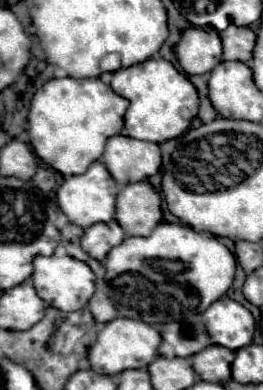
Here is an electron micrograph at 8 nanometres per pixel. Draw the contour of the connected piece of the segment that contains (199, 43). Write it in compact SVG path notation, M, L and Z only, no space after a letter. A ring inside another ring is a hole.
M187 28L175 48L185 74L207 74L221 62L221 38L215 28Z

